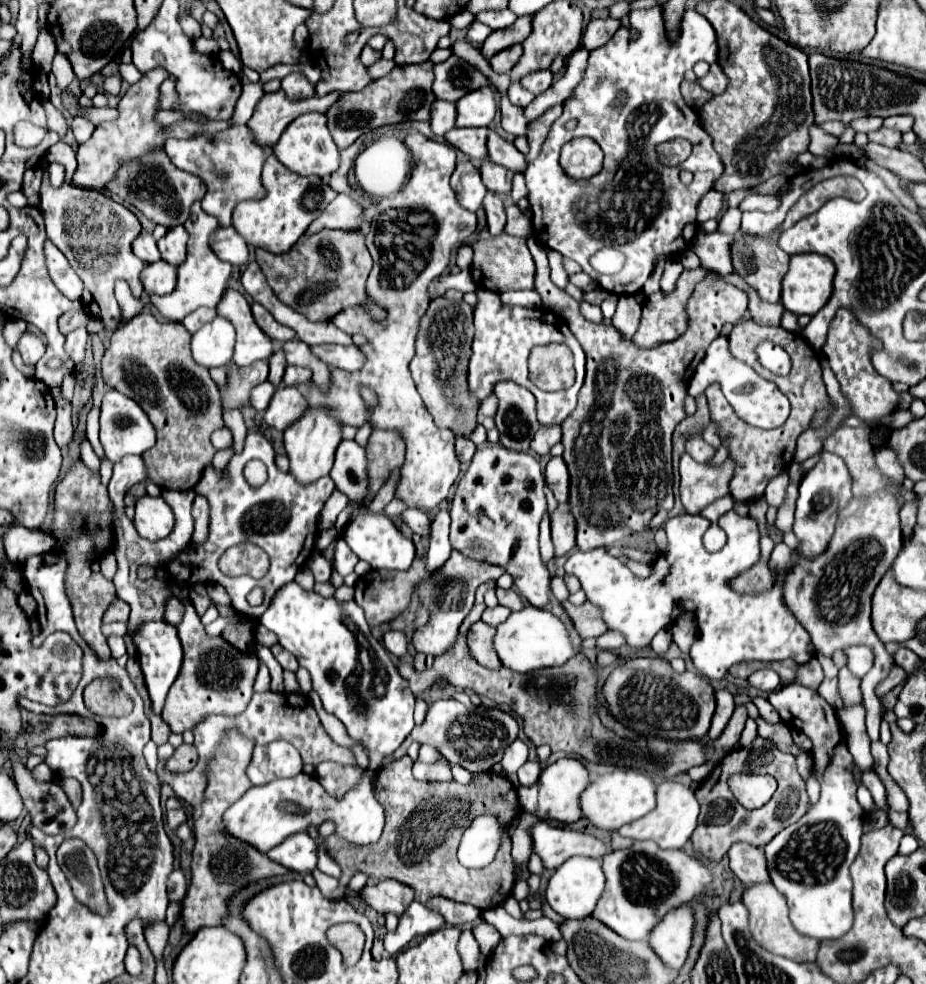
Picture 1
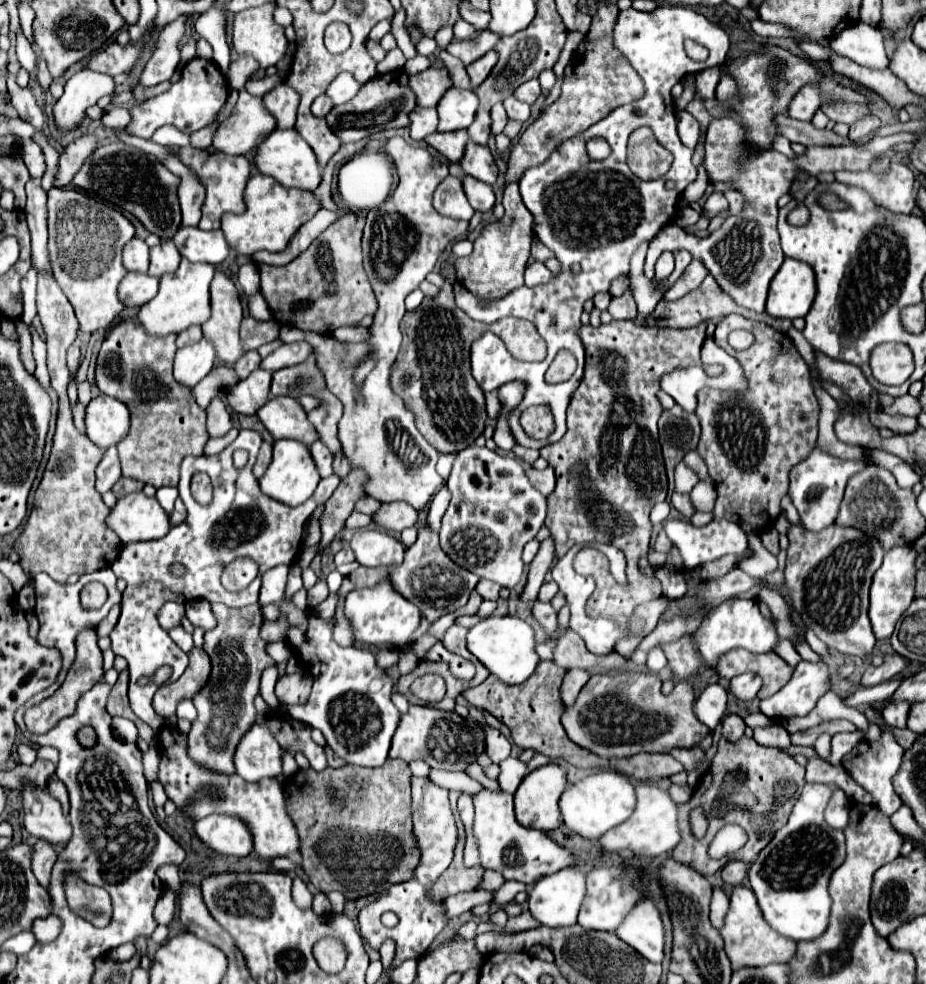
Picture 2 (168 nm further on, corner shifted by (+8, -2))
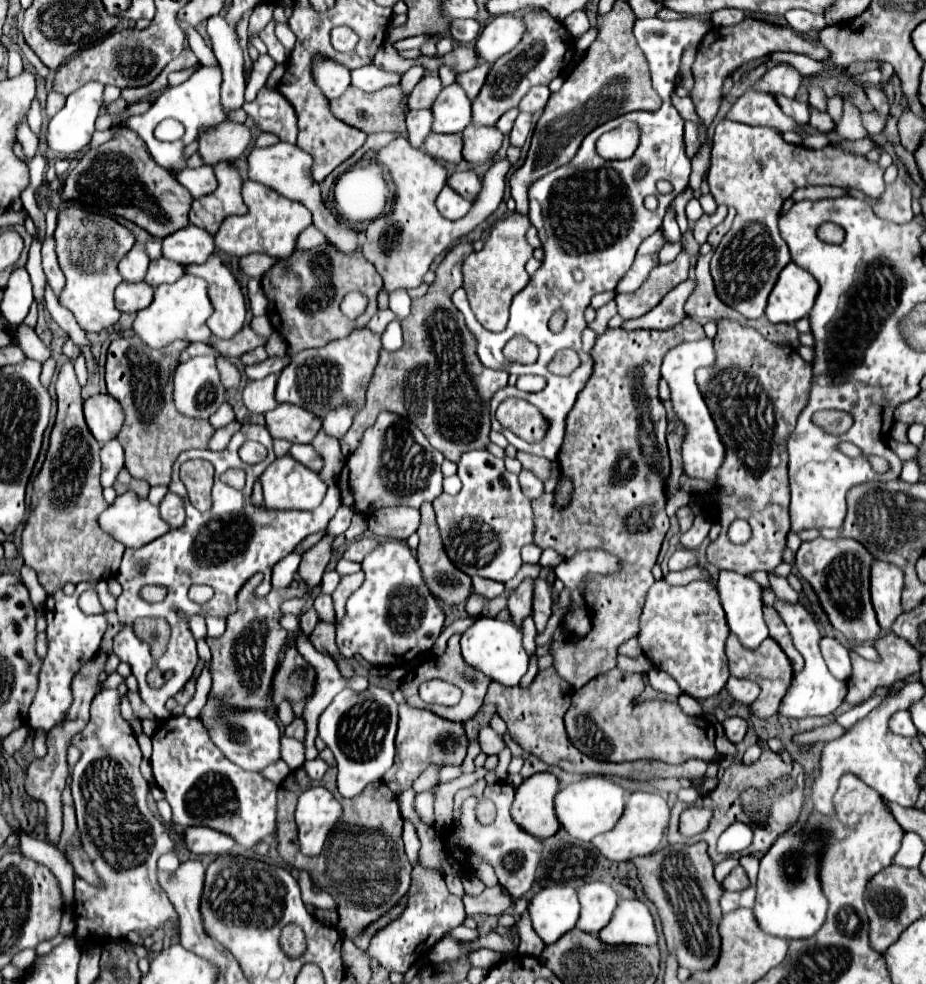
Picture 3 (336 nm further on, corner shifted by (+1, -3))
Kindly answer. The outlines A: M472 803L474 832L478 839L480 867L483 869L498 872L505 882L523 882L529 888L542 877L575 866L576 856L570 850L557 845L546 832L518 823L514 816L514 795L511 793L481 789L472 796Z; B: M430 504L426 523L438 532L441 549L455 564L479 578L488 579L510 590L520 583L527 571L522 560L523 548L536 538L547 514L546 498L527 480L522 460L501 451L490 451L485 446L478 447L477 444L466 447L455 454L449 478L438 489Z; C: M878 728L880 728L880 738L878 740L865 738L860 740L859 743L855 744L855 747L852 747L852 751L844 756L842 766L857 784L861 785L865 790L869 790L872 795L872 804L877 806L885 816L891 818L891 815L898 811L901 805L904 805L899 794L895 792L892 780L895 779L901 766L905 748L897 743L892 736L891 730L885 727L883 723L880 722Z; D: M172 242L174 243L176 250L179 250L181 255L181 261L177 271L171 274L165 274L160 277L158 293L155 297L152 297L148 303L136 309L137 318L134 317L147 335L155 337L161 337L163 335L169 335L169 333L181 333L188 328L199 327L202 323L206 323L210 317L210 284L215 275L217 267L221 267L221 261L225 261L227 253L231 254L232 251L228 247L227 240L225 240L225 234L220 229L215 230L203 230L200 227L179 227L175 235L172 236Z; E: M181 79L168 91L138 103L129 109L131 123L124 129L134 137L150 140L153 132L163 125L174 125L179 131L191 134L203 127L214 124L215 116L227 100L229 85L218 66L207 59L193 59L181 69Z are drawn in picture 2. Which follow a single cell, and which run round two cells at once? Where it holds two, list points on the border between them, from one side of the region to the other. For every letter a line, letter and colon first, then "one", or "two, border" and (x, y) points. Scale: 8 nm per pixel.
A: one
B: two, border (446, 485), (451, 495), (446, 509), (441, 516), (439, 531)
C: one
D: two, border (182, 258), (185, 257), (193, 262), (207, 262), (216, 267)
E: one

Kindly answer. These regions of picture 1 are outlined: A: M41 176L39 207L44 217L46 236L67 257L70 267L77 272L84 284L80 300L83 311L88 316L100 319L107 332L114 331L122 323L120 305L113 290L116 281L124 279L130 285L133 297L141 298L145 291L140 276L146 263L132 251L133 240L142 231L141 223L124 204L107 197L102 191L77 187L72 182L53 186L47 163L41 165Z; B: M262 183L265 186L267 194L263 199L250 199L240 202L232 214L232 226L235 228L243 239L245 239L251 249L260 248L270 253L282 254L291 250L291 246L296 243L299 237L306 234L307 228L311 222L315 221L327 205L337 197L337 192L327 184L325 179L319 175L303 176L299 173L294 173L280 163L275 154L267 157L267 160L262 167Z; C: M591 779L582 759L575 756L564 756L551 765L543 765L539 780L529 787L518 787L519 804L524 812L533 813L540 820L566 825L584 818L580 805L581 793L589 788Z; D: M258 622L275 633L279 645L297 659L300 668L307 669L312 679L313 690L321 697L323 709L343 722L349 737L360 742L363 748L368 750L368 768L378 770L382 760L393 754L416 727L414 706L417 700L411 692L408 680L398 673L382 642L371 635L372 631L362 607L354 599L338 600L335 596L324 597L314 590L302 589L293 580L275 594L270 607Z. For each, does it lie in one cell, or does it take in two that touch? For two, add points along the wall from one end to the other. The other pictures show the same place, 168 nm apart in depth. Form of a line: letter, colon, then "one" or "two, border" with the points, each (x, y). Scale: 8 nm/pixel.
A: one
B: one
C: one
D: one

